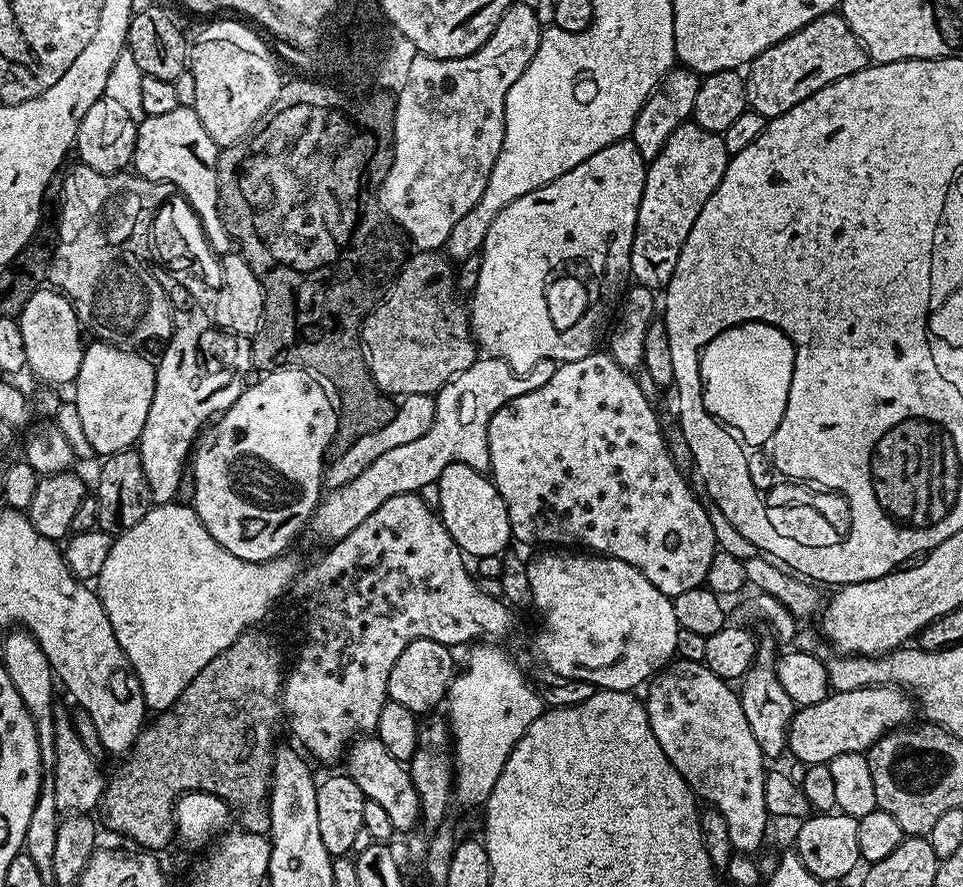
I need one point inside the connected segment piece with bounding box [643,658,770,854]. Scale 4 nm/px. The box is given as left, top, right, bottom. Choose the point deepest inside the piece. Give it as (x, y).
(697, 717)

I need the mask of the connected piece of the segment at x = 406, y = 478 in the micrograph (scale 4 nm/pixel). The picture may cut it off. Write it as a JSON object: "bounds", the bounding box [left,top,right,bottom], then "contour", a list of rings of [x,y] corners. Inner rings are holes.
{"bounds":[310,358,557,542],"contour":[[[477,358],[469,368],[462,370],[462,374],[455,376],[439,392],[435,393],[434,422],[430,422],[430,430],[426,434],[422,434],[422,438],[417,438],[414,442],[402,446],[394,446],[394,450],[386,450],[386,454],[382,454],[382,458],[370,462],[370,466],[366,466],[366,470],[362,470],[356,478],[337,488],[329,488],[321,495],[320,504],[313,510],[310,517],[313,538],[328,540],[327,542],[346,538],[346,534],[350,534],[350,530],[362,526],[362,522],[366,522],[366,518],[370,518],[370,514],[374,514],[374,510],[378,510],[378,506],[382,506],[382,502],[387,502],[389,498],[394,498],[398,494],[423,493],[425,491],[423,488],[428,488],[431,484],[433,487],[439,481],[442,470],[446,470],[446,466],[451,464],[465,464],[474,470],[487,473],[492,467],[490,446],[488,445],[488,423],[492,414],[502,406],[506,406],[506,402],[510,402],[530,390],[538,390],[542,386],[546,386],[546,382],[550,382],[550,378],[554,378],[557,367],[557,361],[543,360],[532,368],[527,368],[525,372],[515,372],[504,360]]]}

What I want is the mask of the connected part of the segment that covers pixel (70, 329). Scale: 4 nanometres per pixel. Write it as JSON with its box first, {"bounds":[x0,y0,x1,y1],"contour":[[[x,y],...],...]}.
{"bounds":[18,286,86,386],"contour":[[[42,286],[33,294],[30,302],[26,302],[18,319],[22,343],[26,346],[27,371],[32,371],[44,386],[71,385],[82,366],[86,344],[80,341],[80,320],[68,297],[51,286]]]}

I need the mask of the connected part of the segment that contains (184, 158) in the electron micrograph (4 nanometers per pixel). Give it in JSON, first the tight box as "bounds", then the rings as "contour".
{"bounds":[132,107,234,254],"contour":[[[178,107],[170,114],[144,116],[136,130],[136,149],[132,155],[134,171],[147,180],[158,180],[170,184],[179,195],[188,201],[200,220],[209,246],[217,254],[231,253],[234,241],[228,235],[220,217],[218,206],[218,178],[216,177],[216,143],[202,130],[195,108]]]}

